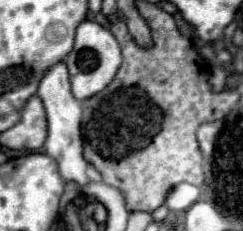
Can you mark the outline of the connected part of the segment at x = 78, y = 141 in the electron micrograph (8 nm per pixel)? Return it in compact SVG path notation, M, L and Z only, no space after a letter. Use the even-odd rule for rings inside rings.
M57 63L53 69L47 71L47 75L39 83L37 95L45 105L47 121L49 121L49 135L45 141L45 153L59 163L59 173L61 173L63 181L75 181L77 185L87 185L87 181L91 181L91 177L87 173L89 163L83 157L81 103L71 93L71 83L69 83L69 73L67 73L65 63Z

